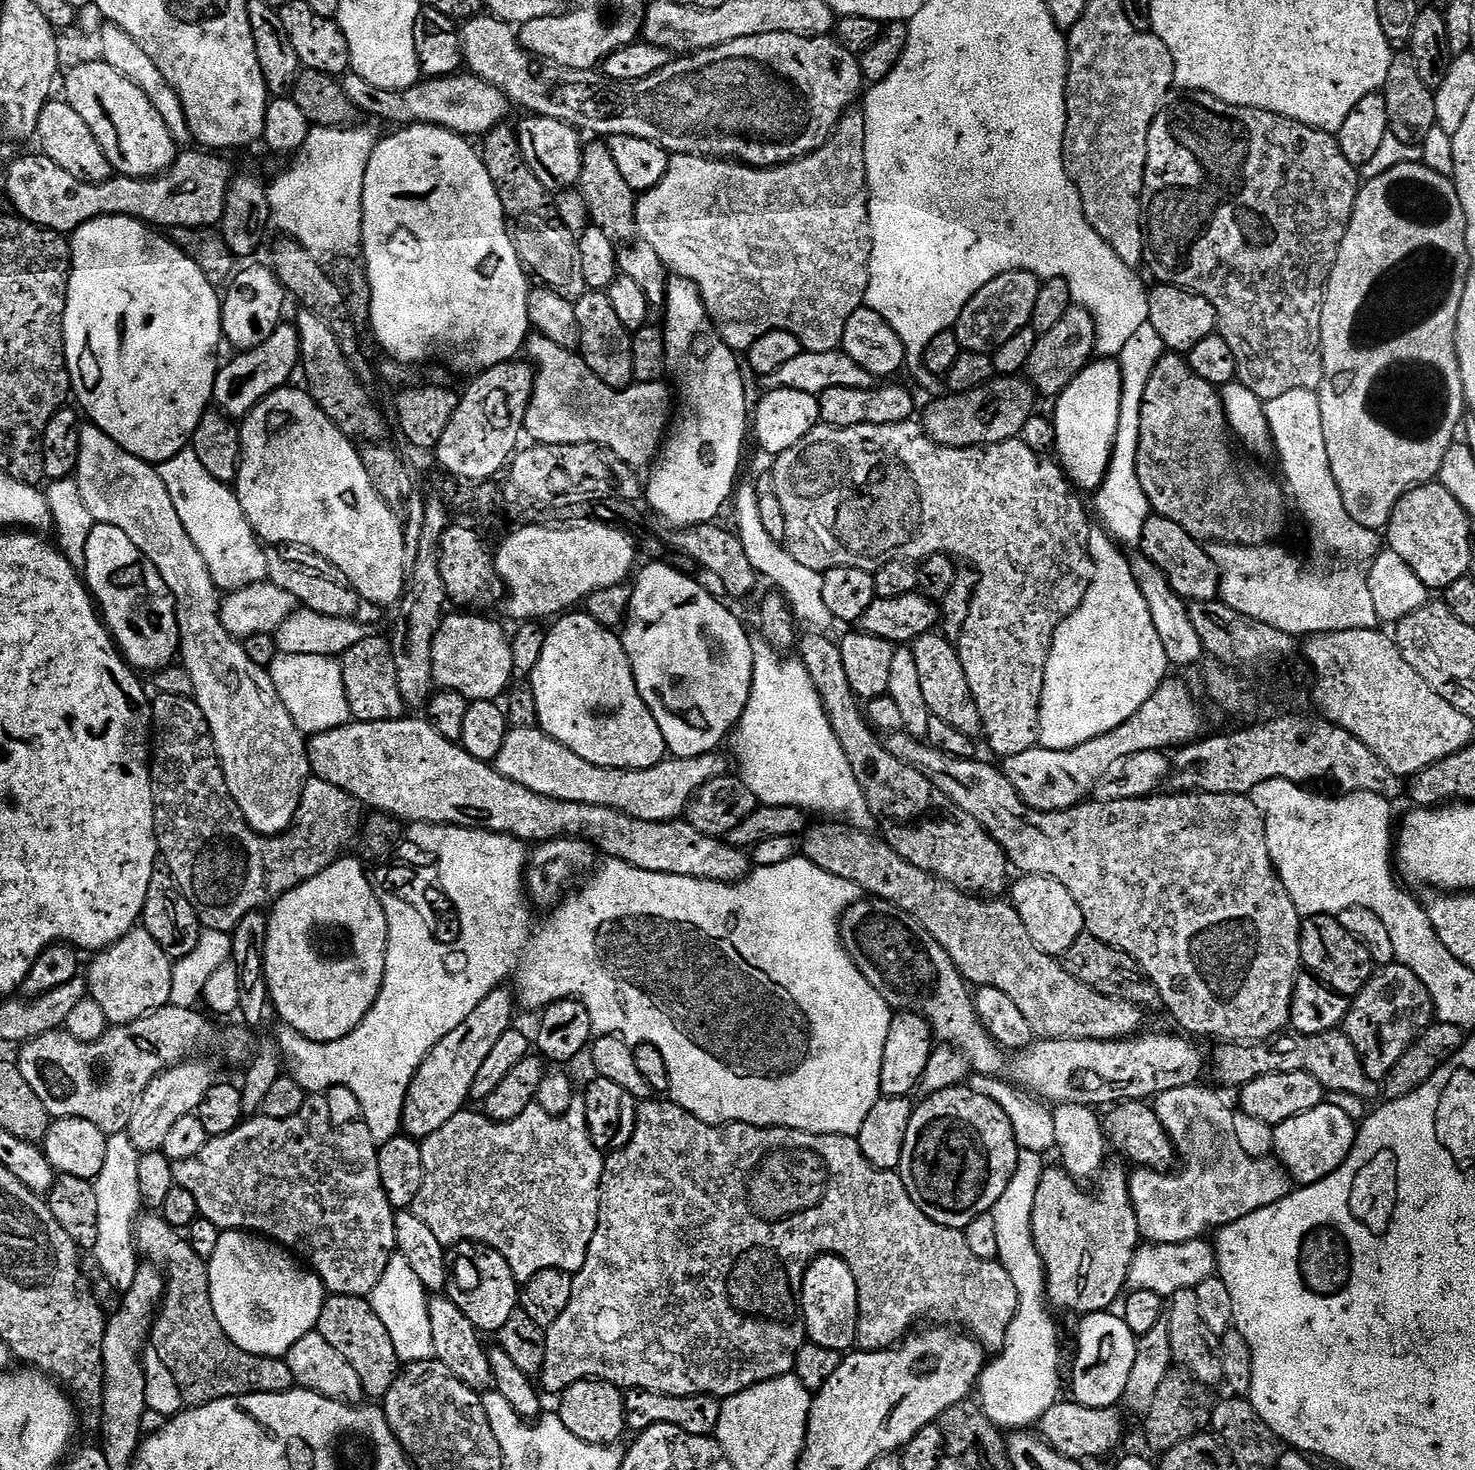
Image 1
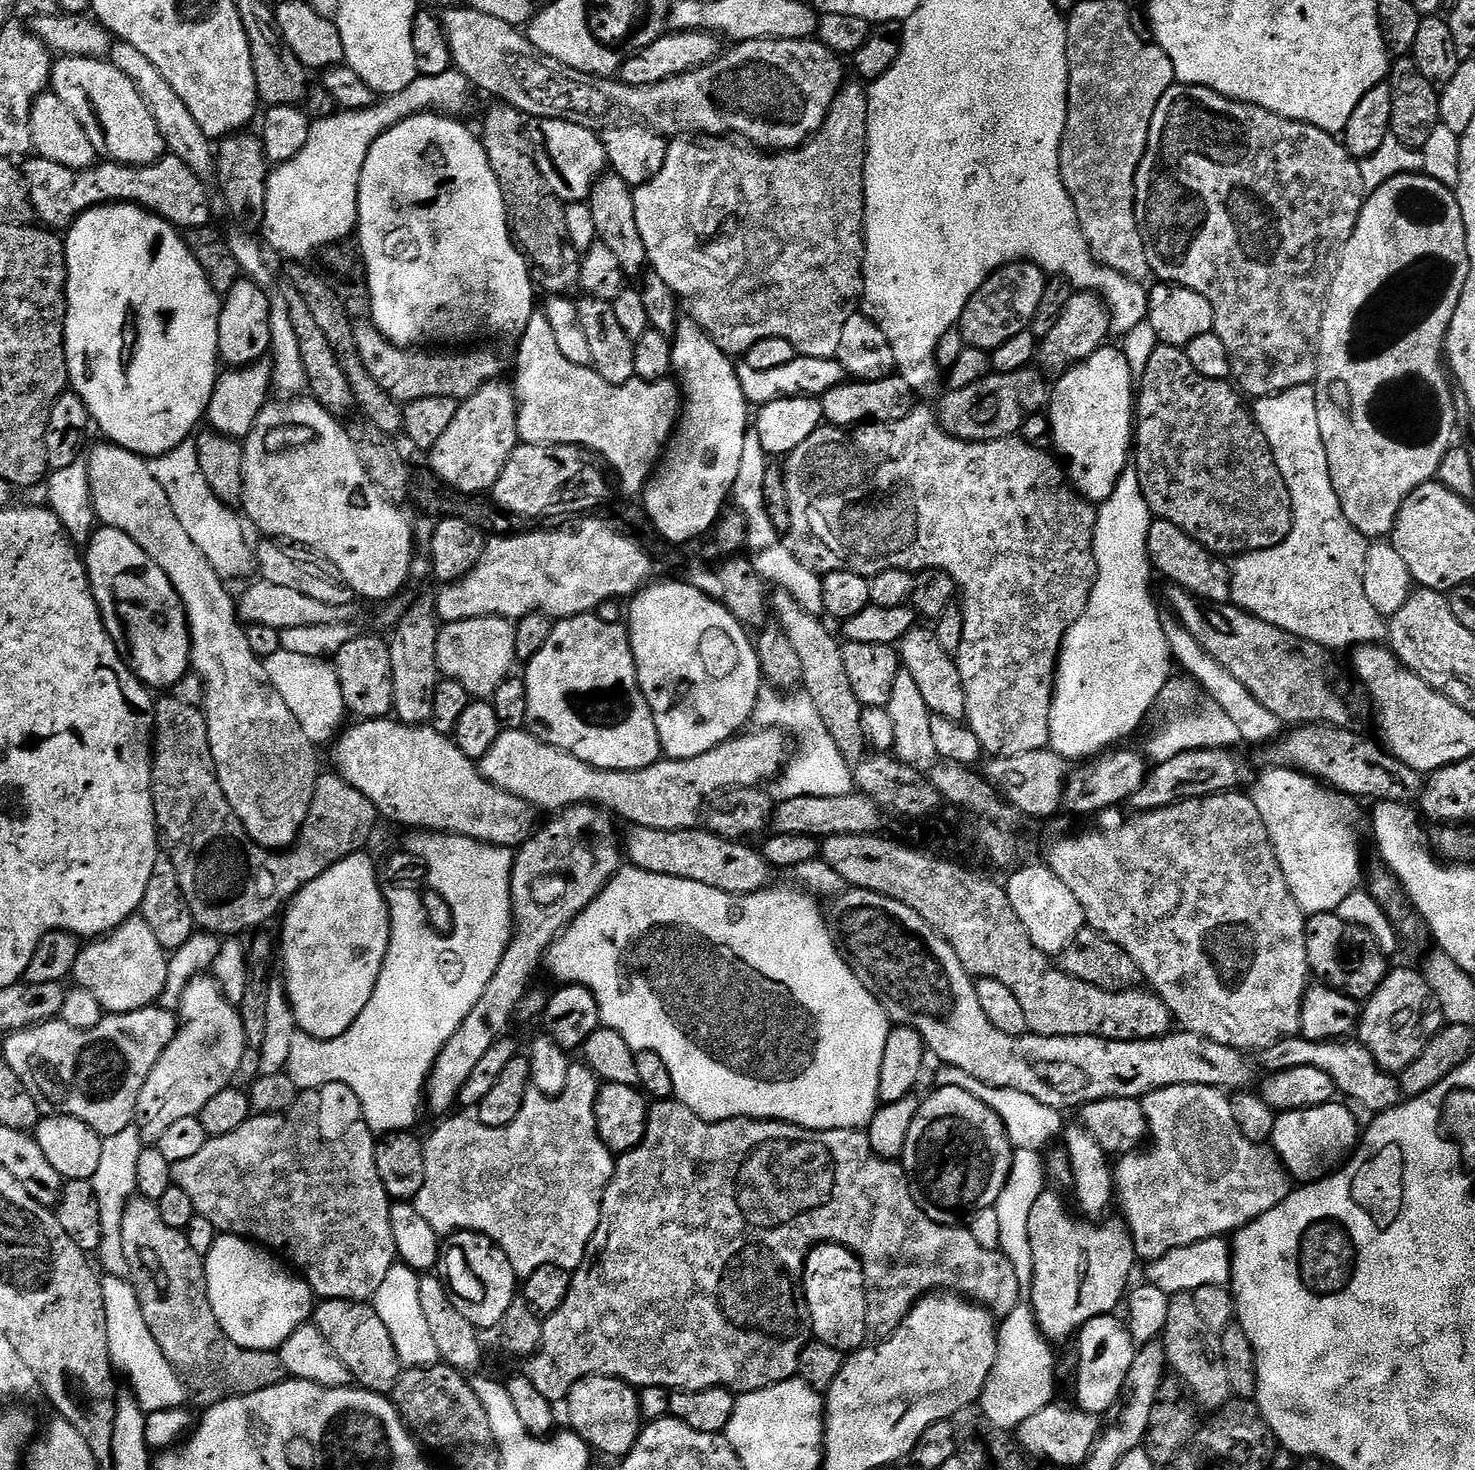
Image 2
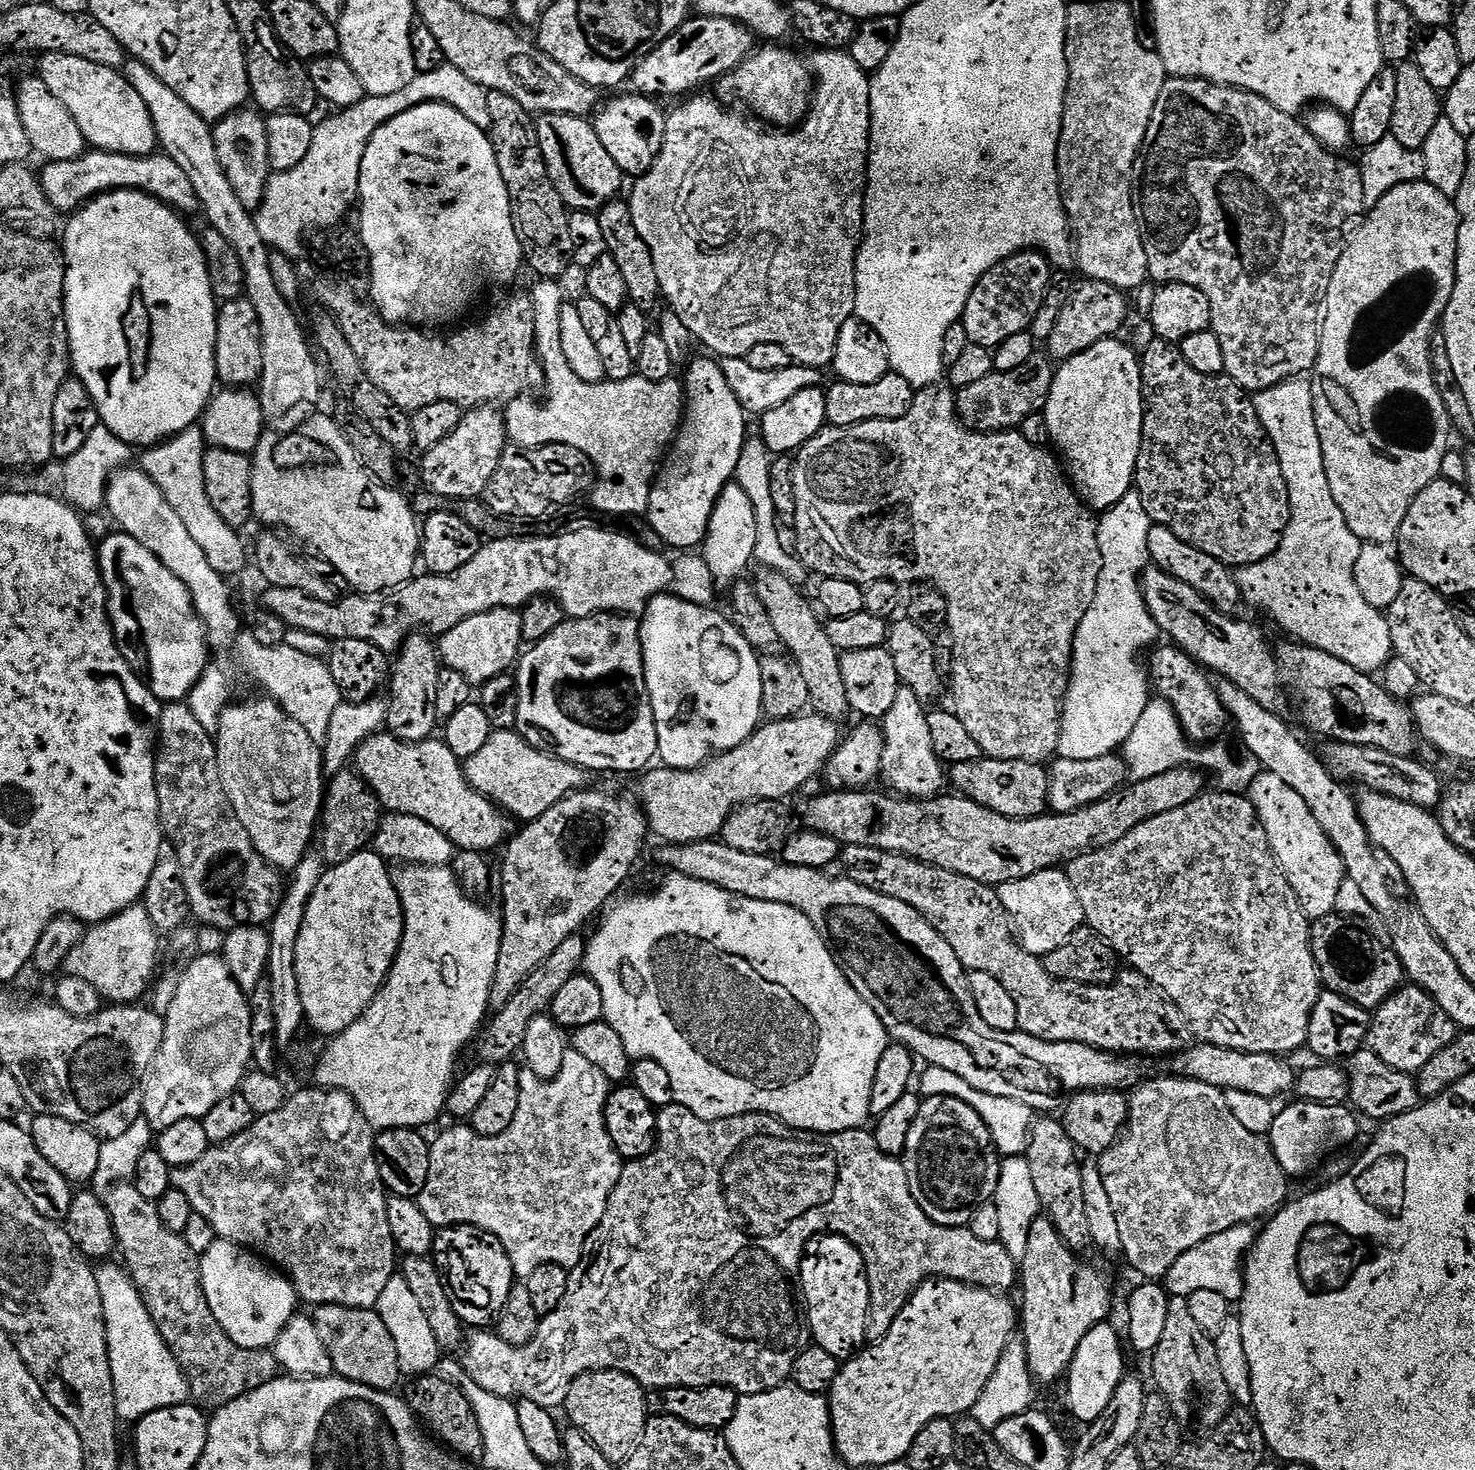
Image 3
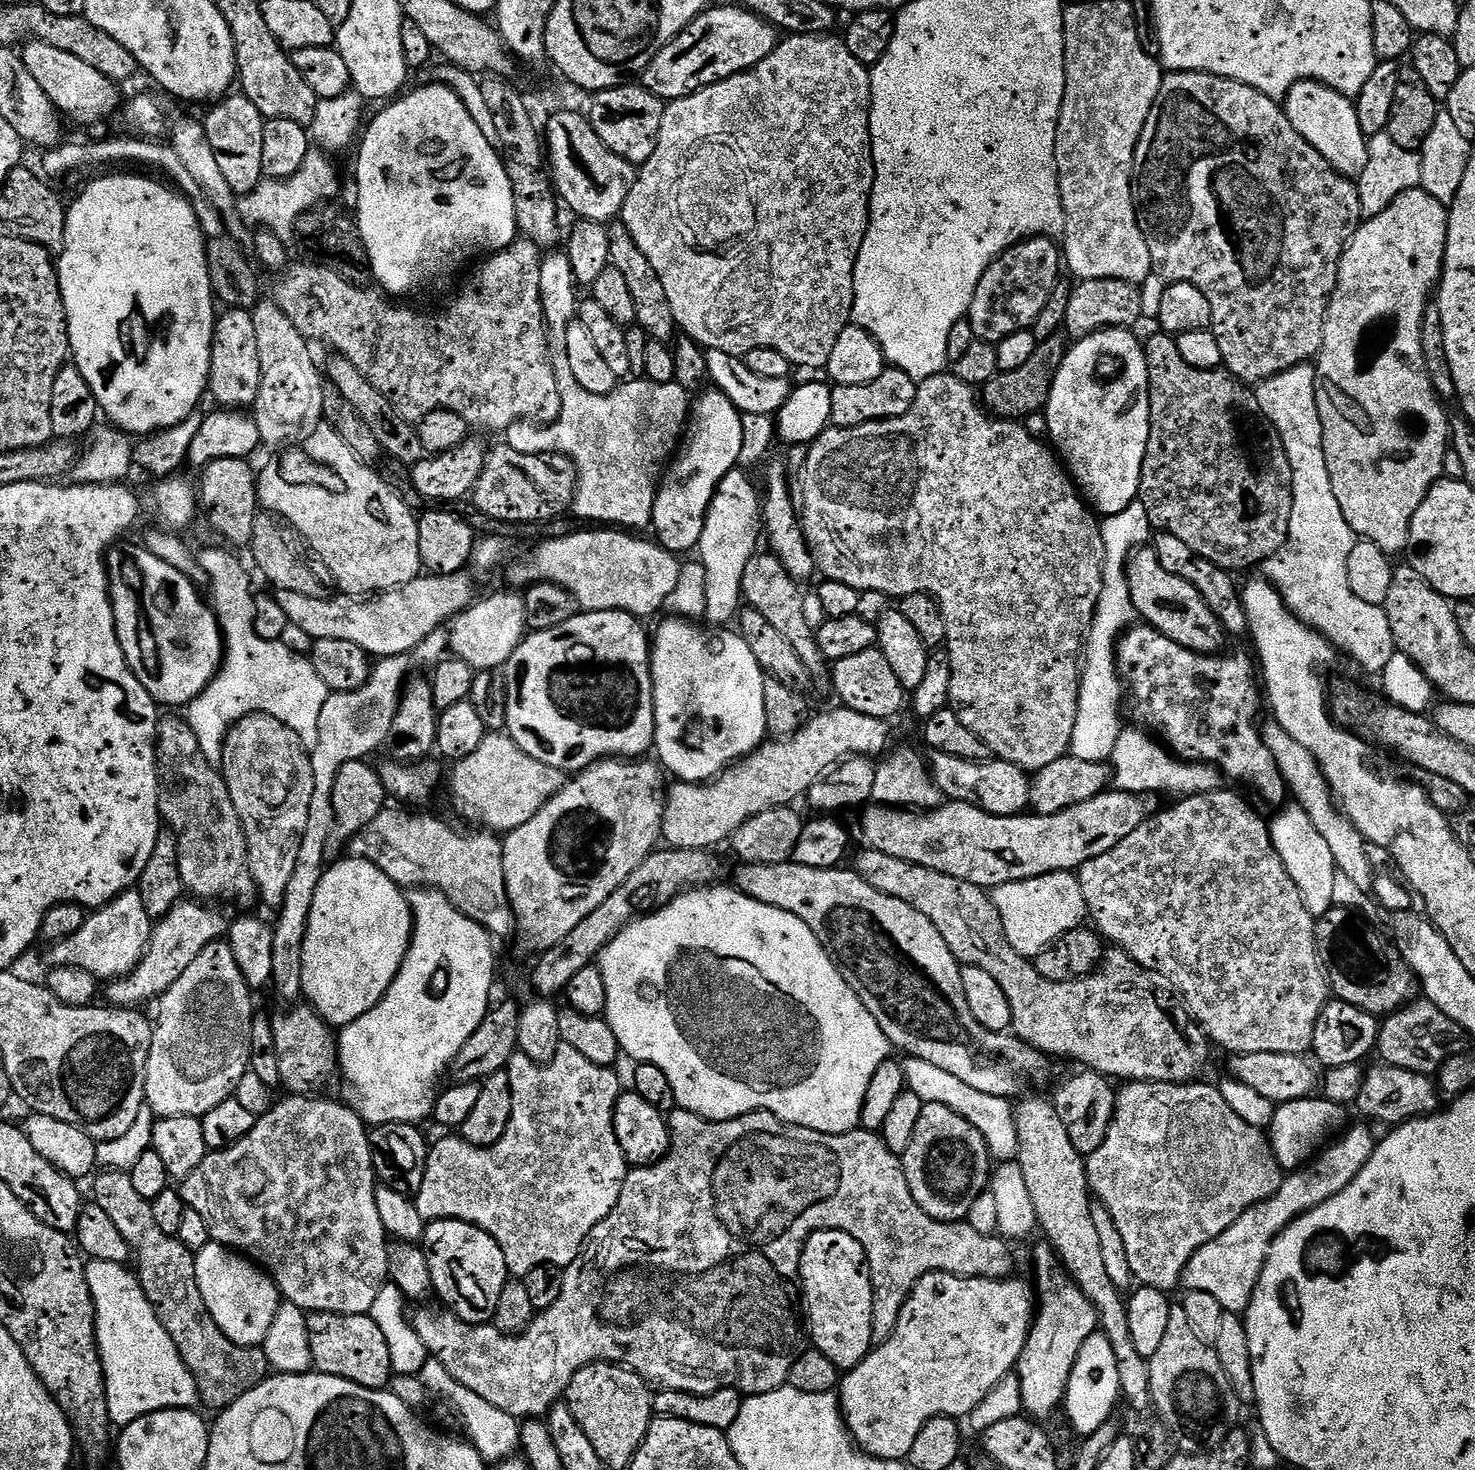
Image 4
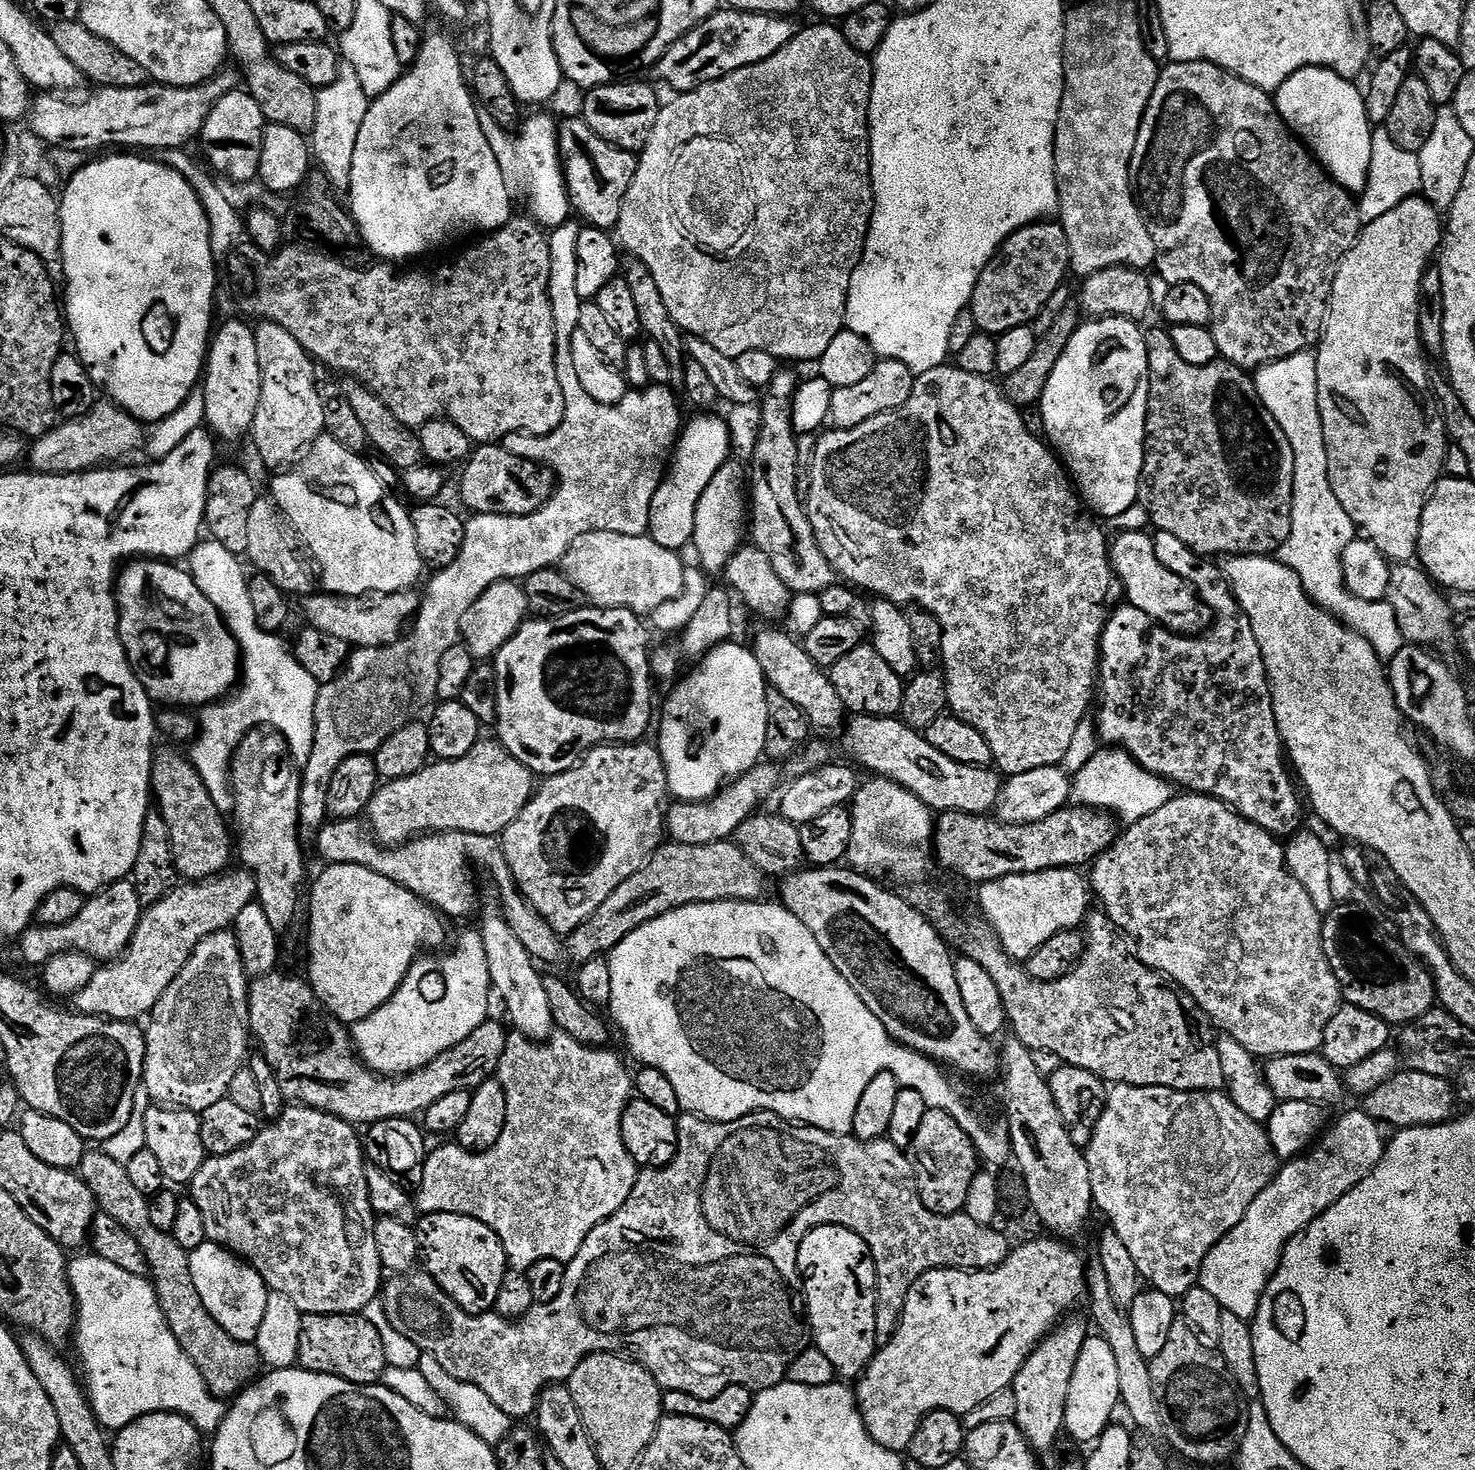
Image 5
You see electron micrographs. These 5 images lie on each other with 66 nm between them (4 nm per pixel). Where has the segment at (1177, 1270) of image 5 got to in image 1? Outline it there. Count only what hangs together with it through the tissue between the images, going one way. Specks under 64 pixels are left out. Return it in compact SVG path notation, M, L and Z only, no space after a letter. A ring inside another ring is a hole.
M1191 1084L1178 1090L1166 1090L1166 1094L1155 1097L1154 1107L1158 1118L1162 1126L1166 1126L1166 1134L1170 1134L1182 1164L1184 1160L1184 1169L1181 1172L1154 1172L1151 1168L1140 1168L1129 1175L1130 1196L1140 1234L1149 1244L1185 1244L1199 1240L1238 1222L1238 1218L1246 1218L1246 1214L1254 1214L1254 1210L1282 1202L1282 1198L1293 1191L1294 1181L1279 1160L1272 1156L1254 1158L1242 1150L1238 1134L1234 1134L1236 1112L1228 1109L1227 1102L1218 1093L1204 1087Z

